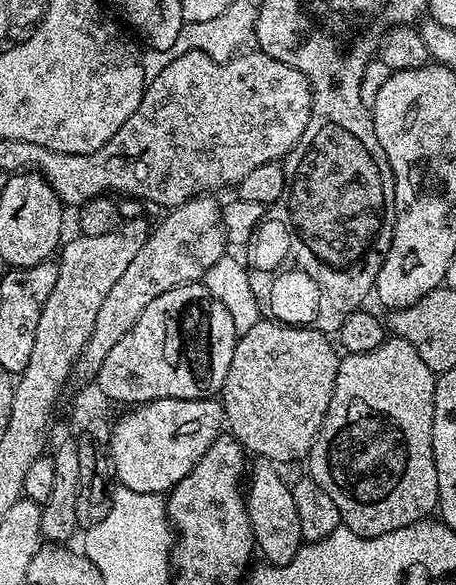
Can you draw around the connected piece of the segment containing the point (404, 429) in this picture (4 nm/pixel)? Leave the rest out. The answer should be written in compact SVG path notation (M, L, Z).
M386 338L367 354L351 352L340 357L329 409L307 457L307 475L335 502L342 525L355 534L387 534L434 515L439 494L433 461L436 385L437 376L406 340Z

